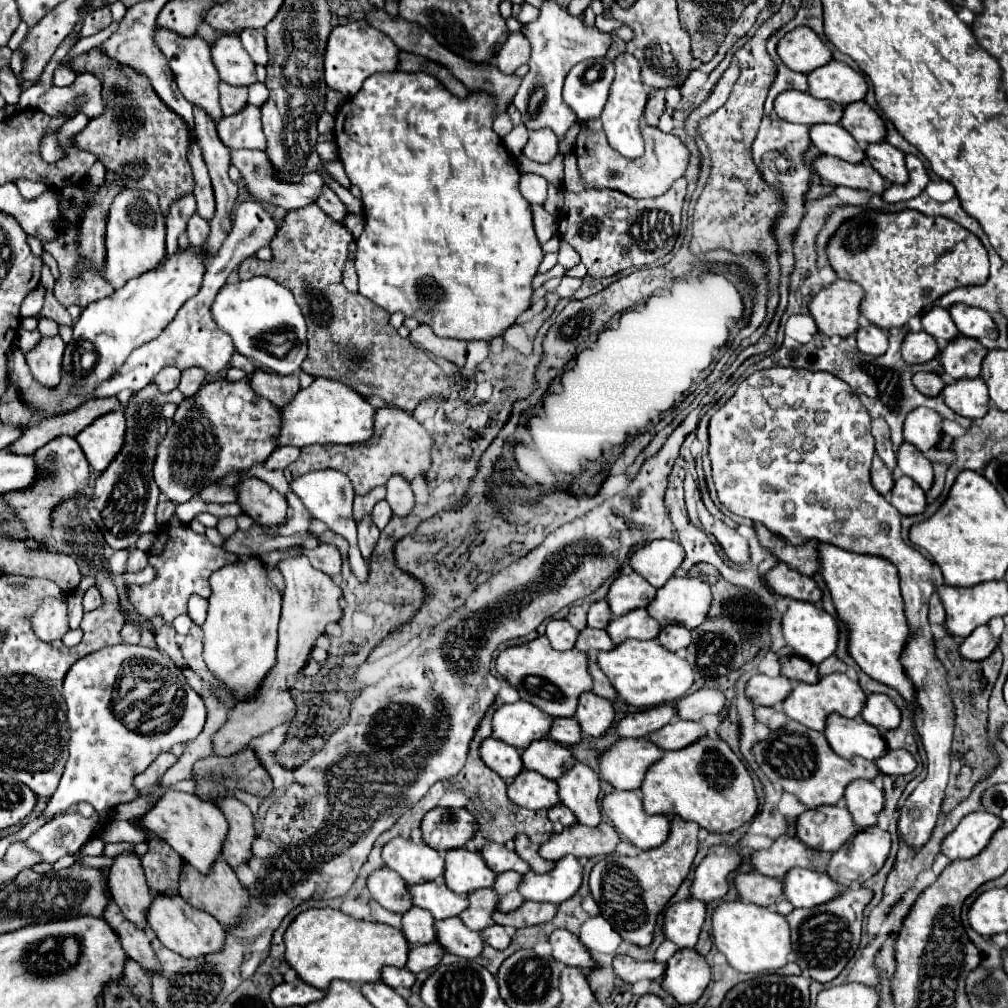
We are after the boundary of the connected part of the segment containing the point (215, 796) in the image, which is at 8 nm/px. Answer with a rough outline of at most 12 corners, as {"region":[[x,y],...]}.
{"region":[[253,748],[193,766],[195,796],[219,800],[243,790],[269,796],[271,776]]}

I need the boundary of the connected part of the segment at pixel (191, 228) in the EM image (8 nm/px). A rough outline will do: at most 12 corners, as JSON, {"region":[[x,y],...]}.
{"region":[[197,212],[187,224],[191,246],[203,246],[209,222]]}

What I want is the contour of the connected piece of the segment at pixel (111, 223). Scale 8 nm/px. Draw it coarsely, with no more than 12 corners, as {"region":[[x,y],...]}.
{"region":[[123,188],[107,218],[103,278],[121,288],[165,258],[151,192]]}

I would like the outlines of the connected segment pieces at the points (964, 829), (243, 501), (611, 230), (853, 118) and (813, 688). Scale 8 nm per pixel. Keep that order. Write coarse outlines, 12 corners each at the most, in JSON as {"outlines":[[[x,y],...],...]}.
{"outlines":[[[991,812],[967,814],[943,840],[951,860],[987,848],[1003,822]],[[245,476],[239,506],[259,526],[287,522],[287,500]],[[565,156],[559,234],[589,276],[667,256],[687,194],[591,190]],[[865,102],[845,108],[839,122],[863,146],[885,140],[881,116]],[[847,674],[799,682],[783,712],[823,732],[827,716],[857,718],[867,696]]]}

